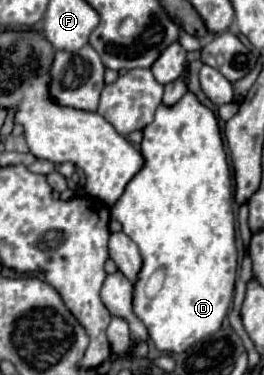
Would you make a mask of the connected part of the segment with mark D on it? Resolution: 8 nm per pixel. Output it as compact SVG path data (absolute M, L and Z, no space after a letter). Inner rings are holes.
M191 91L175 105L161 105L157 109L153 123L143 129L141 153L145 165L127 183L121 199L111 207L111 219L123 225L123 231L137 243L143 257L141 271L133 285L133 313L145 323L149 339L159 351L181 353L185 343L197 343L219 331L233 303L237 247L231 209L231 171L217 117L211 109L201 105ZM155 275L161 275L161 283L155 287L157 293L147 293L147 285L153 285L151 281Z

